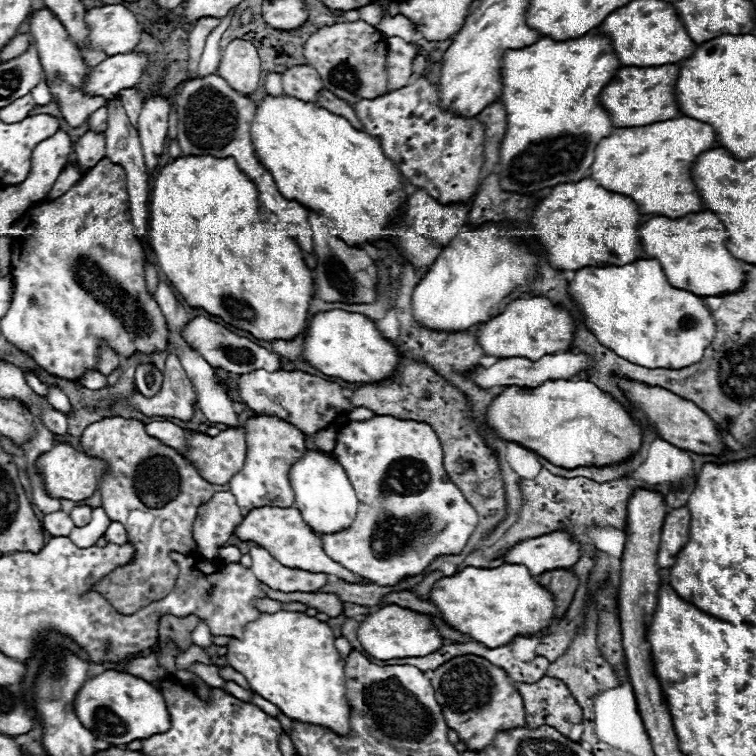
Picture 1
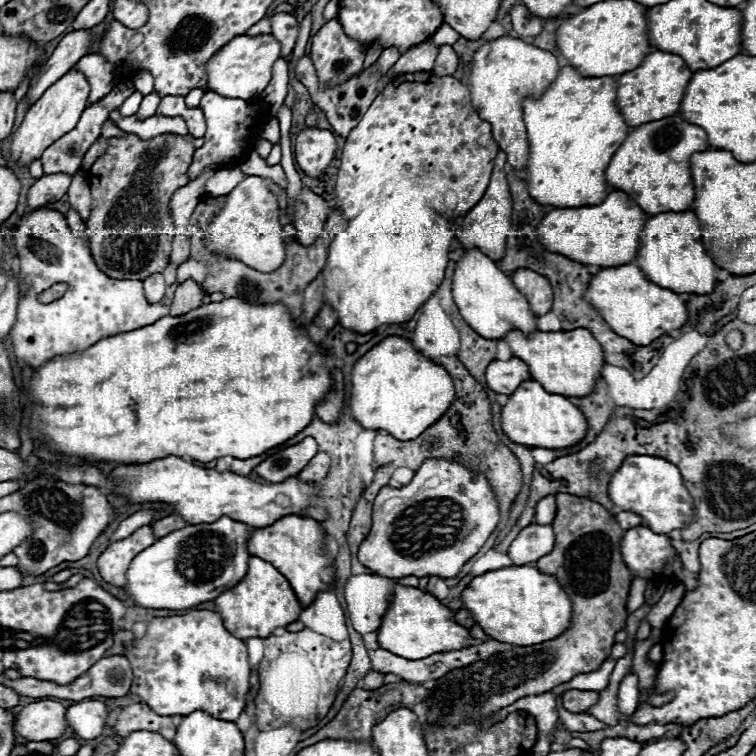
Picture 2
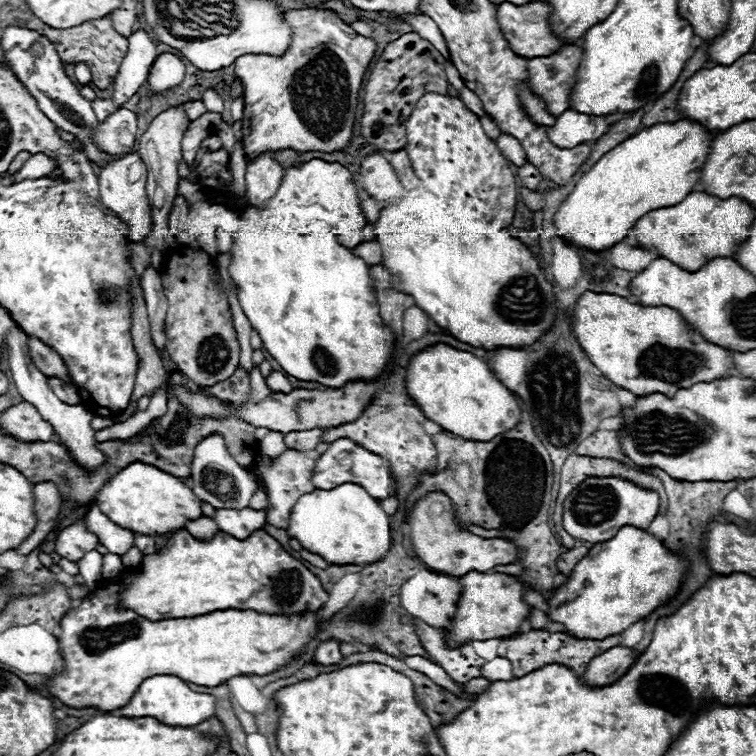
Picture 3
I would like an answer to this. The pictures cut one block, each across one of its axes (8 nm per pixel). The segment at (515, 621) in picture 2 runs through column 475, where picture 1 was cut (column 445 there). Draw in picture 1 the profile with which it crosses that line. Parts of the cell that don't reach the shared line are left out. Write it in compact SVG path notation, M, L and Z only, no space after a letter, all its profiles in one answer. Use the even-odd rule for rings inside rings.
M502 564L498 568L466 566L456 576L436 582L430 602L440 608L448 626L490 648L504 646L516 636L534 636L554 620L554 596L522 564Z

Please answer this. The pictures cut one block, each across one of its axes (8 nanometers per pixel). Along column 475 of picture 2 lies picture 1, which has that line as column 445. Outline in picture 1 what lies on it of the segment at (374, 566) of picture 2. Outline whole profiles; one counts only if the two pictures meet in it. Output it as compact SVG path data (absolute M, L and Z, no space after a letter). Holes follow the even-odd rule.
M374 416L366 422L348 422L348 426L338 430L336 448L332 452L336 460L342 462L342 468L346 470L358 498L358 514L352 526L336 534L322 536L322 548L330 558L334 558L334 562L378 586L394 586L404 578L422 574L438 556L460 554L464 550L478 524L478 514L458 486L454 486L454 482L448 478L442 466L440 440L428 424L398 420L392 416Z

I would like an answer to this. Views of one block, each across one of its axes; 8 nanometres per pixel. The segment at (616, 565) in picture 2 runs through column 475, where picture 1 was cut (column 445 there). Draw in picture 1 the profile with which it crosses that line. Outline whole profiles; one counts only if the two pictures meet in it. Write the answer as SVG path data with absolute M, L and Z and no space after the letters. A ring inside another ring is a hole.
M474 654L456 656L428 674L446 724L460 736L468 750L482 752L494 742L498 732L526 726L526 710L518 690L510 684L508 674L486 658Z

